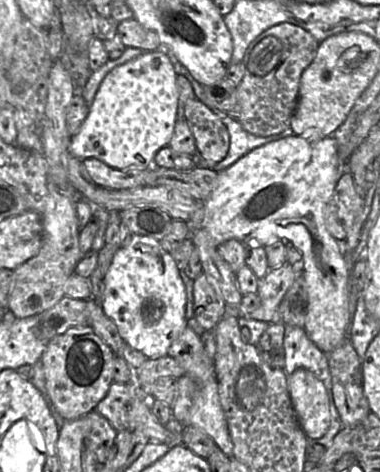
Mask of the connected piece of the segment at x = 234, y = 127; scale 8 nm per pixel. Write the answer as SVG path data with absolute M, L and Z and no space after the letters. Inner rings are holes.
M219 109L211 110L220 118L220 120L227 127L230 137L230 146L226 157L212 168L208 167L208 164L204 159L199 158L198 164L196 165L196 167L199 168L211 169L217 173L220 173L232 164L234 164L239 158L241 158L251 150L269 142L273 142L287 136L294 135L294 132L290 128L288 128L276 135L270 135L265 137L256 136L244 130L241 124L230 118L226 112Z

